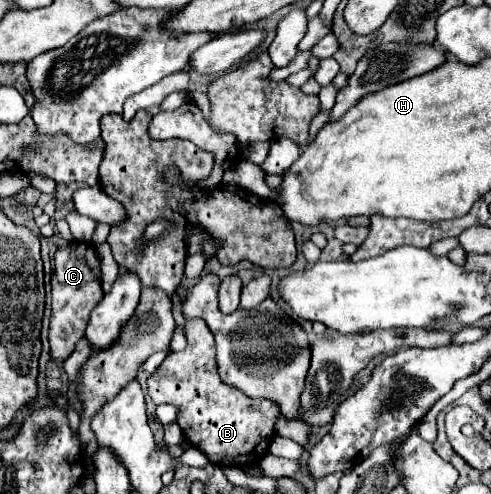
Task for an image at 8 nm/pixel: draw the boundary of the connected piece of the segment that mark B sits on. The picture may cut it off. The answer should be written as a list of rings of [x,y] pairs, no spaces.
[[[185,320],[185,336],[187,348],[183,352],[169,352],[163,364],[149,376],[151,400],[155,404],[173,404],[179,408],[177,424],[185,440],[199,448],[211,464],[241,466],[259,462],[275,436],[275,424],[281,416],[277,402],[249,398],[241,390],[221,382],[213,332],[203,320]]]

